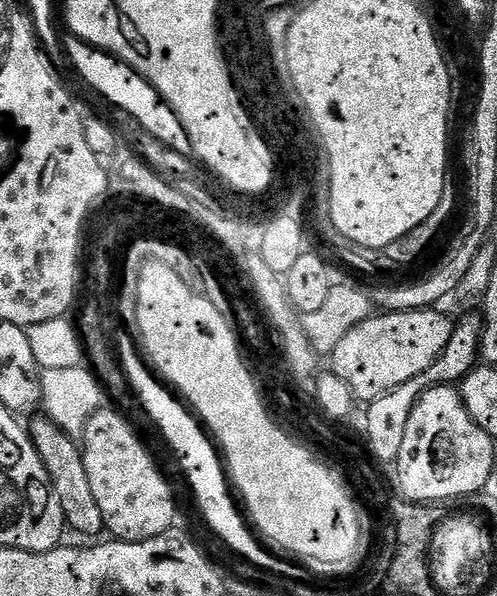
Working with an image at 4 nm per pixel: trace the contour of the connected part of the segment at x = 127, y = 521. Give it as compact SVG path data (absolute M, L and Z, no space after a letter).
M106 411L94 413L85 427L82 451L86 475L102 509L107 535L118 540L149 540L175 525L176 500L135 430L118 413Z

